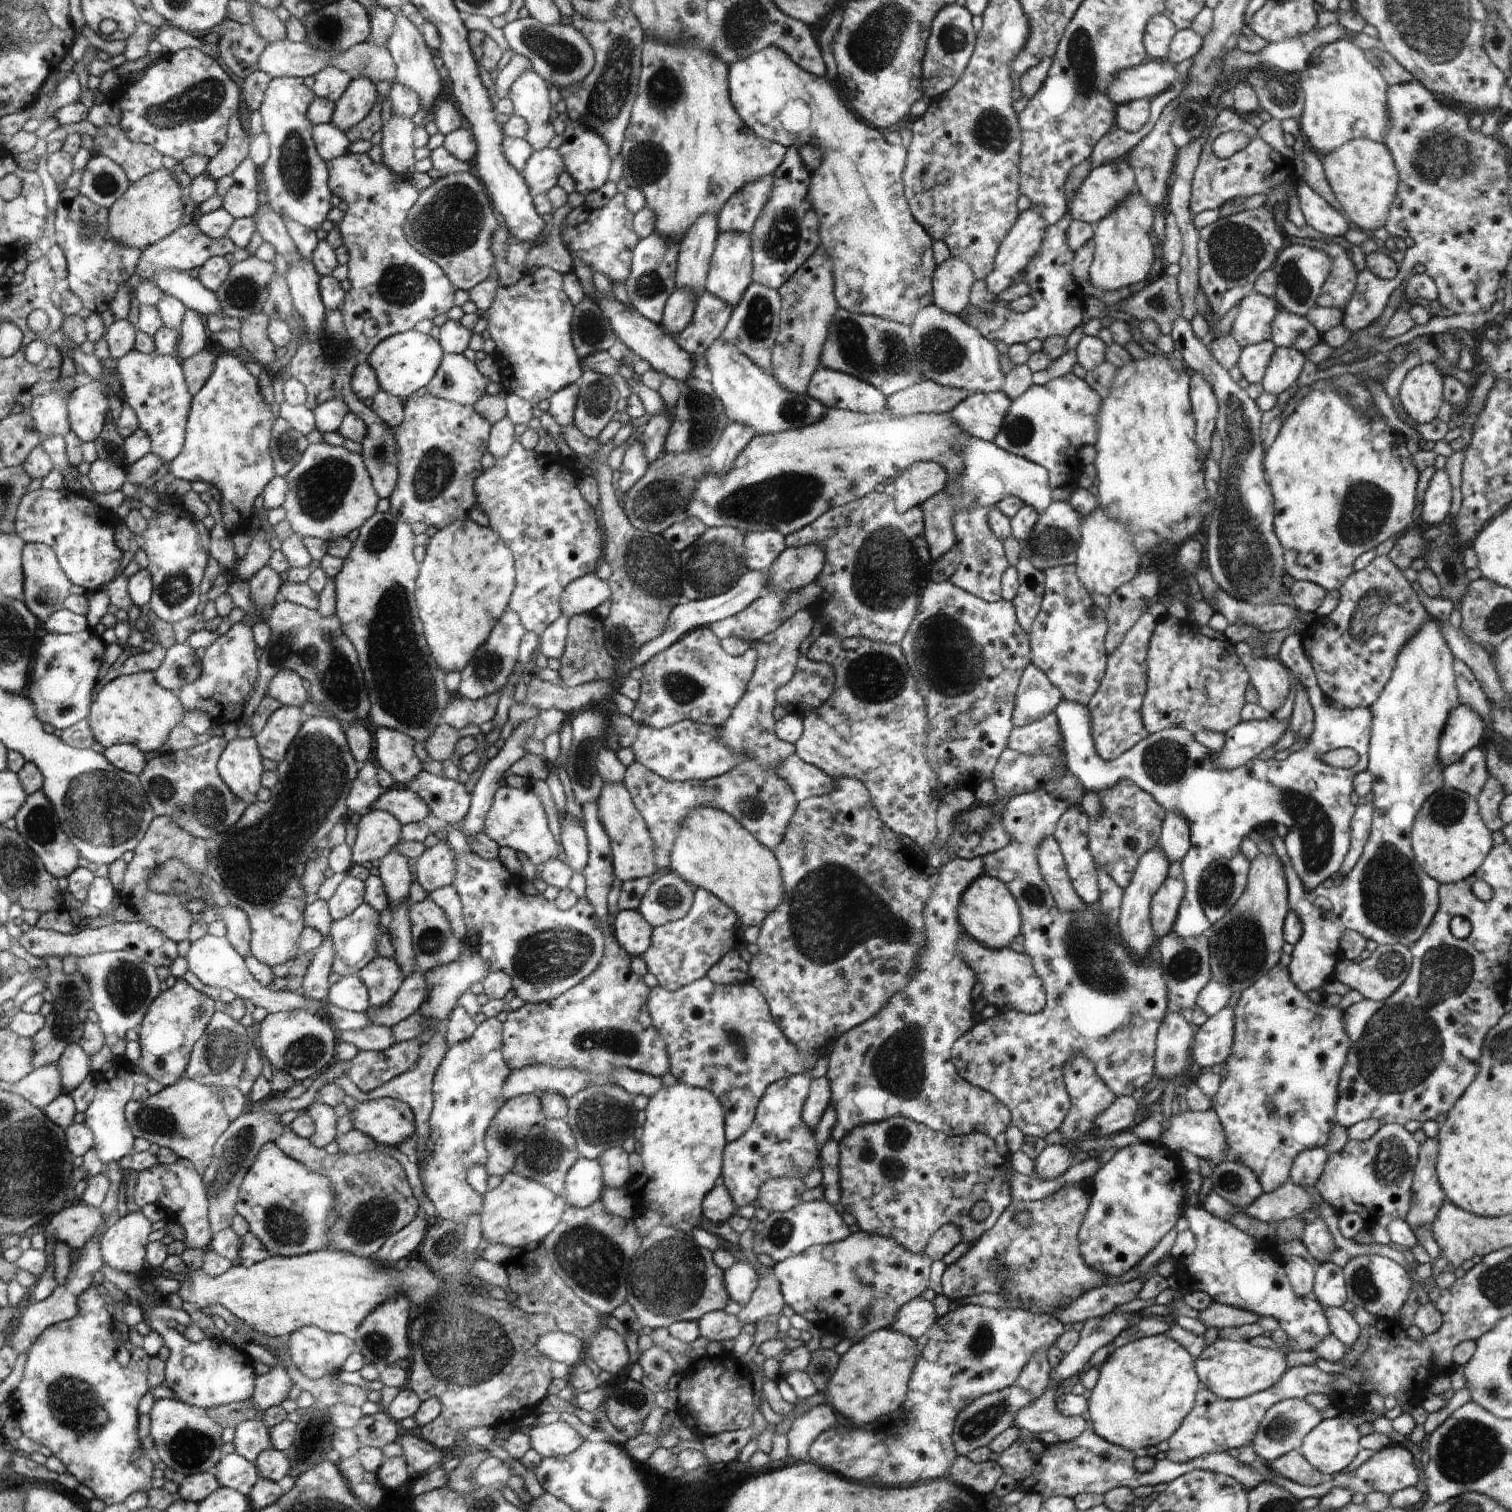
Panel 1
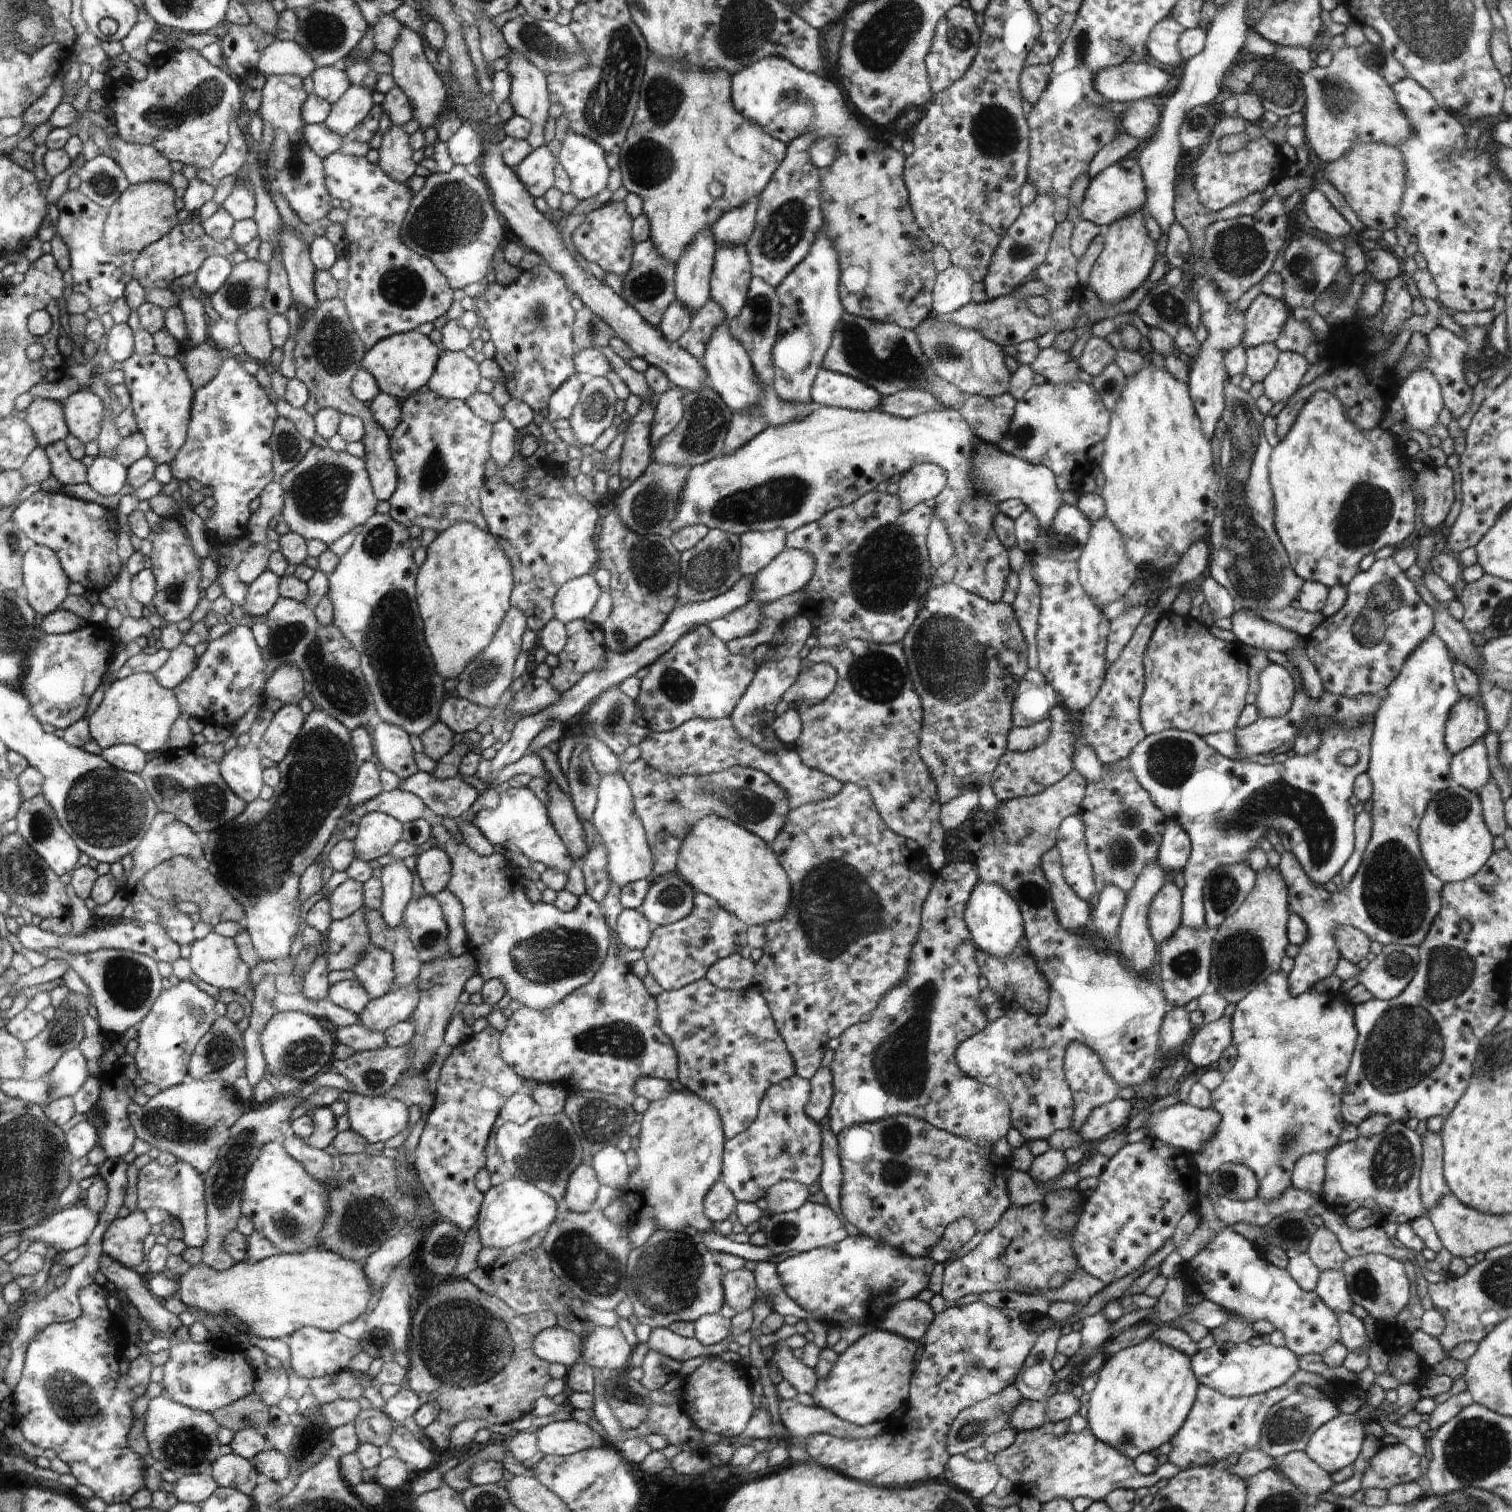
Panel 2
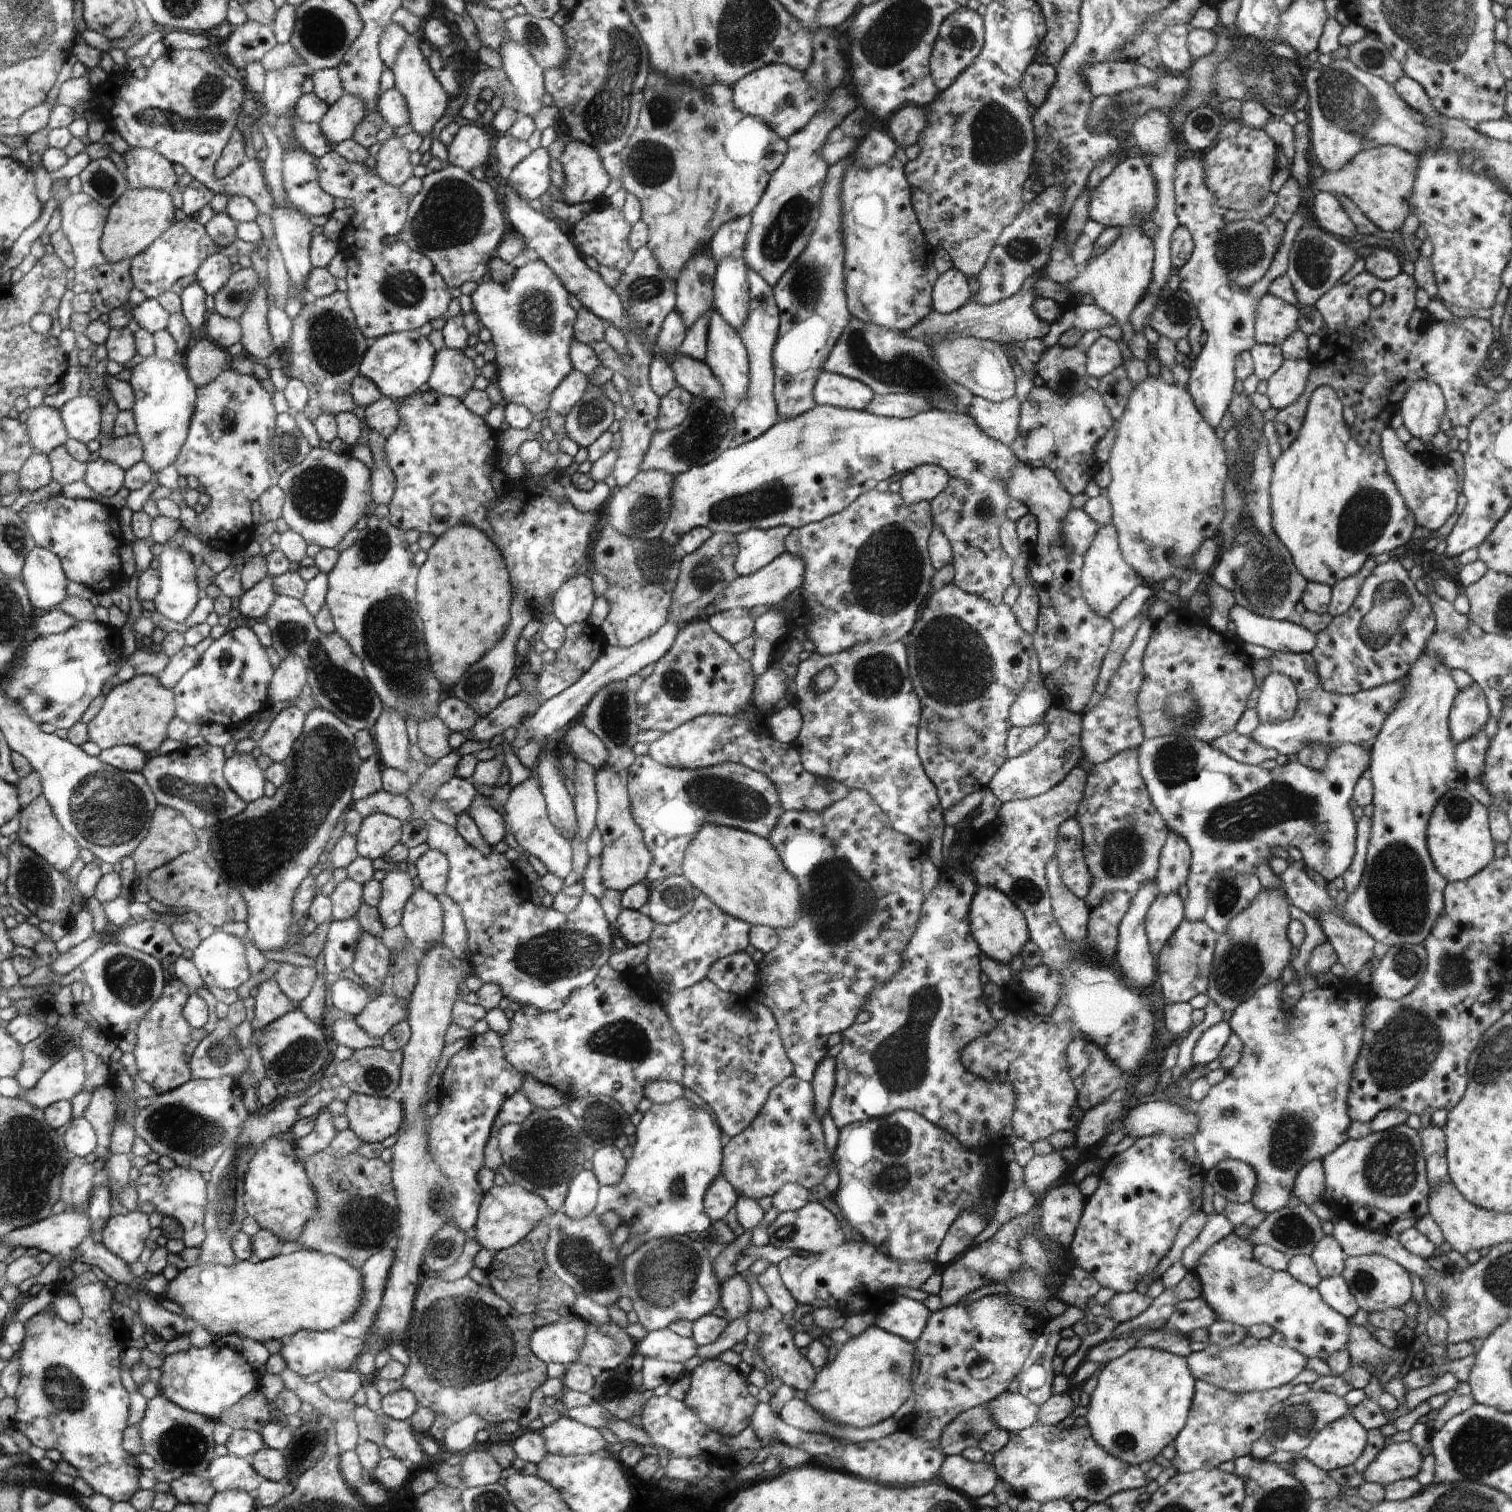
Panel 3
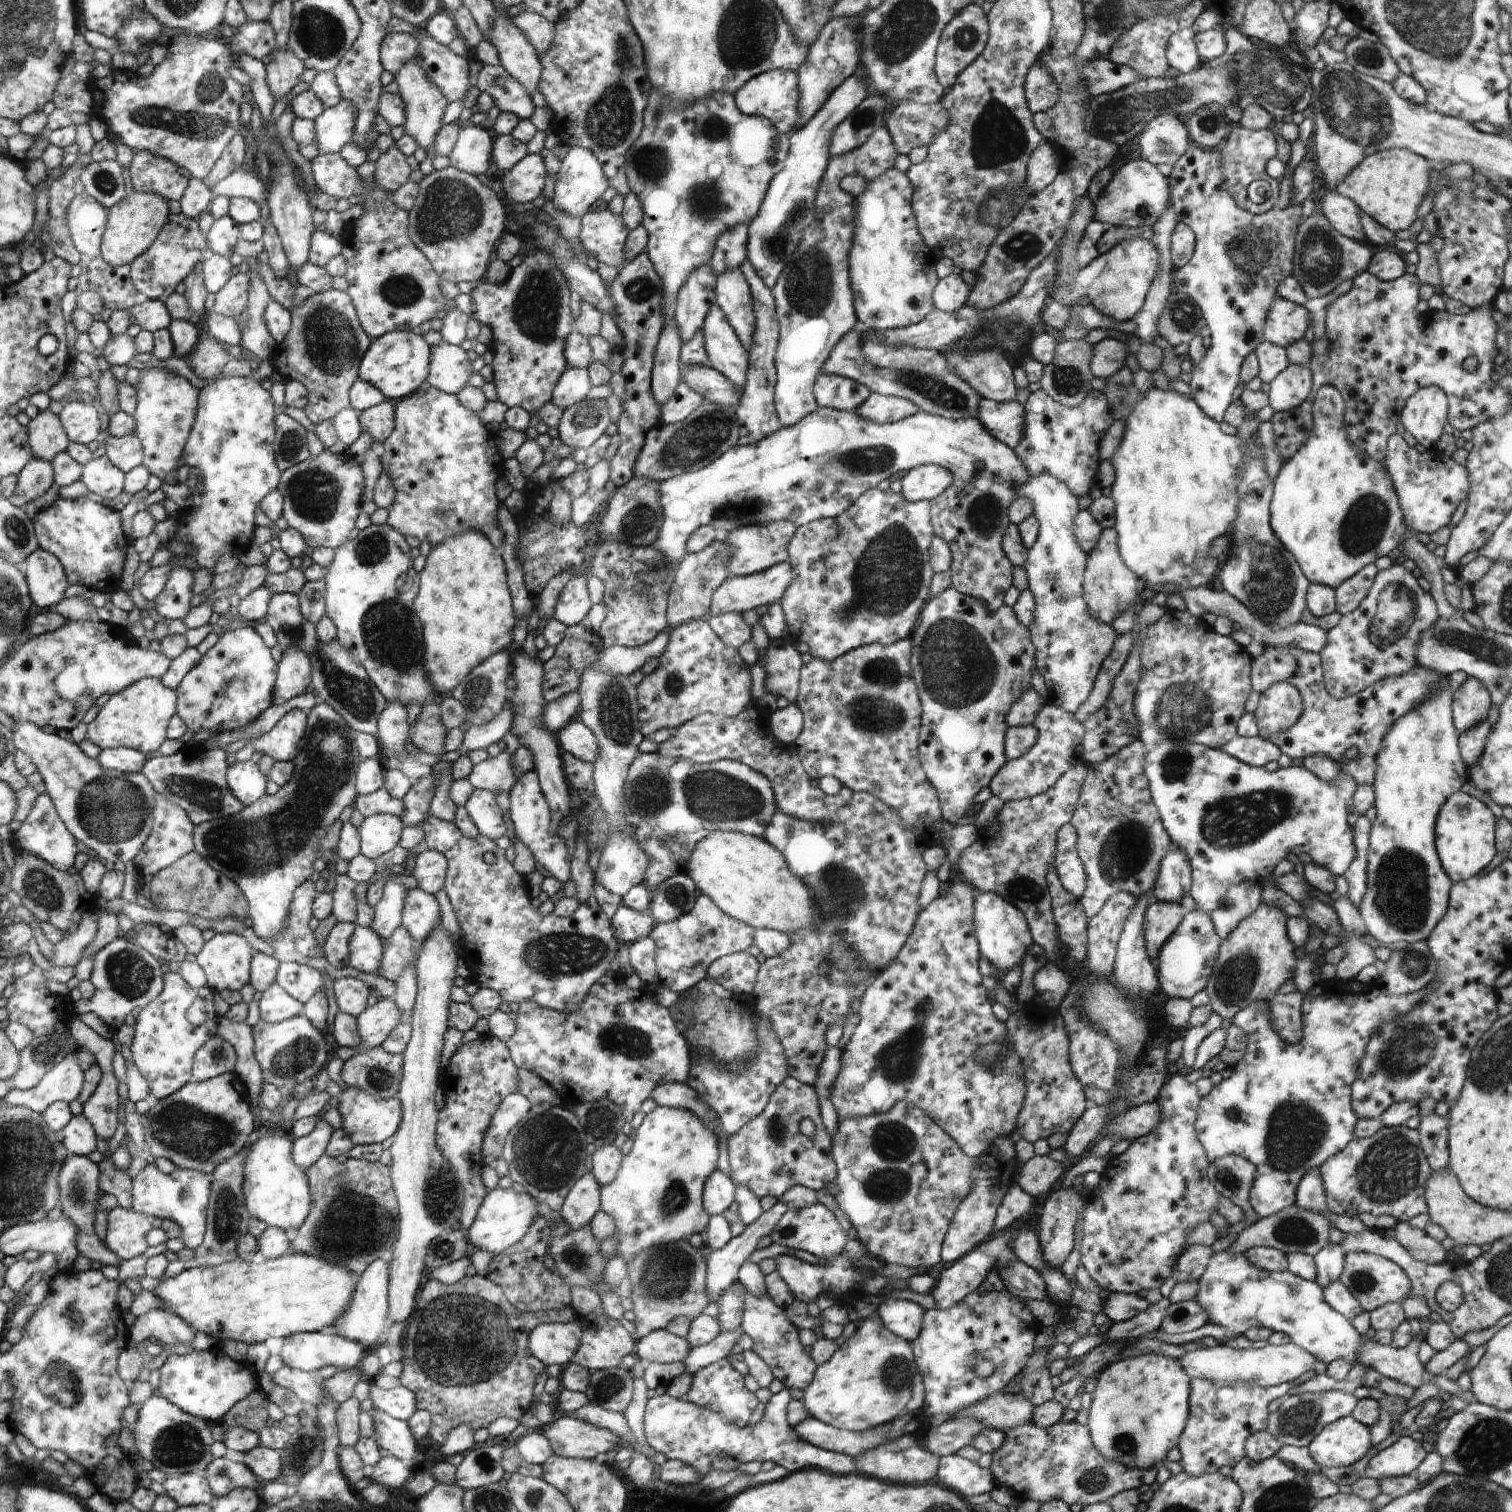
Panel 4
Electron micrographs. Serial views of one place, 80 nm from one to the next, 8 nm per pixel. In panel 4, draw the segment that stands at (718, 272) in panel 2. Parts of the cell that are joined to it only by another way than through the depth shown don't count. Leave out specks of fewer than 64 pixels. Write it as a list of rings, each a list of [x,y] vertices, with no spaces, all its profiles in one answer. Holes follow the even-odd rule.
[[[742,268],[732,269],[719,276],[715,284],[715,297],[715,302],[727,313],[732,328],[750,354],[755,343],[756,317],[754,297]]]

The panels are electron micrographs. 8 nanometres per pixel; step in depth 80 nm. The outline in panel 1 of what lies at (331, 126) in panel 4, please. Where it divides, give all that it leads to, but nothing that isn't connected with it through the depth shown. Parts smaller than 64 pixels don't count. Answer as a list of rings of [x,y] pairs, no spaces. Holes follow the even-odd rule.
[[[368,77],[353,78],[345,94],[335,103],[331,123],[342,132],[367,118],[377,103],[376,85]]]

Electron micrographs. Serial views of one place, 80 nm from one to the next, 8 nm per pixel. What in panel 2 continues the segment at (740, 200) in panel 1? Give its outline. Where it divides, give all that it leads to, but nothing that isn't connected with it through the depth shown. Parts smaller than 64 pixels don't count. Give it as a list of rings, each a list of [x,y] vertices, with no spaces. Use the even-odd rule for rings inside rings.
[[[762,196],[750,199],[744,206],[724,213],[711,228],[717,251],[720,247],[745,246],[755,232],[757,212]]]

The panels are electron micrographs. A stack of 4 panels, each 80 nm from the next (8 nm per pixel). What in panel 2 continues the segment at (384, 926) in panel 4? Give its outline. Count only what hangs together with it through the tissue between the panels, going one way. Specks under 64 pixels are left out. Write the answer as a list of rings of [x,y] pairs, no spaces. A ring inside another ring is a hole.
[[[388,857],[381,868],[383,897],[379,908],[389,928],[398,927],[403,922],[403,912],[412,894],[412,874],[403,861]]]

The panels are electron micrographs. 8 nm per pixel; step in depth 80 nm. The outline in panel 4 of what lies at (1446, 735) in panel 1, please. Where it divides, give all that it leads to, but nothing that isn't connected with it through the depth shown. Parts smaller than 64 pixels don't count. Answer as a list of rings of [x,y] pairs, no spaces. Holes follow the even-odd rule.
[[[1468,677],[1462,686],[1453,692],[1452,698],[1451,711],[1458,734],[1486,720],[1493,705],[1488,689],[1474,677]]]

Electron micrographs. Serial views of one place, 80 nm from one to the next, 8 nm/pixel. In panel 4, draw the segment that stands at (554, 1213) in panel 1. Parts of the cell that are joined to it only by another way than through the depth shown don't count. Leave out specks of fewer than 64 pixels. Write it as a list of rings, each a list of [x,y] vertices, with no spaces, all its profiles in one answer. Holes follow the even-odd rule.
[[[498,1186],[490,1190],[479,1208],[478,1218],[466,1231],[471,1249],[482,1249],[495,1255],[518,1243],[539,1214],[534,1201],[530,1195],[518,1193],[513,1188],[502,1189]]]

